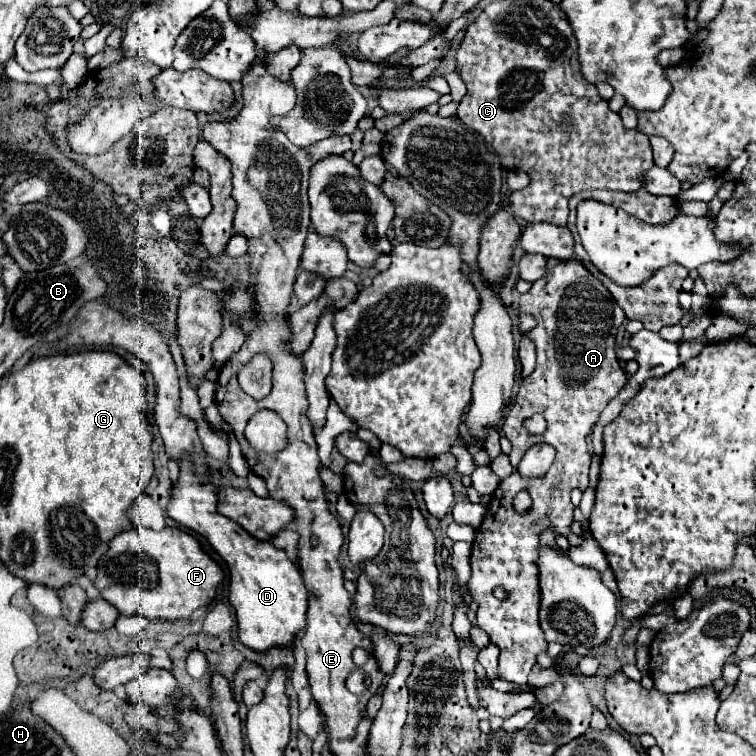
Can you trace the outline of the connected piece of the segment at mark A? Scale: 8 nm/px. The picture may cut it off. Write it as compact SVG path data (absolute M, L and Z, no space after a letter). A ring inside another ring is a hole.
M572 257L568 263L546 259L544 277L534 281L532 289L520 297L520 313L536 319L536 327L526 335L536 345L538 365L522 379L516 401L510 405L502 421L504 435L512 443L510 463L514 465L514 473L492 493L486 517L476 531L470 557L472 577L468 581L468 595L478 603L478 627L484 629L490 635L490 641L500 647L498 677L524 685L536 665L536 657L548 651L548 643L538 623L538 537L550 527L562 535L570 533L574 509L570 491L588 487L592 455L586 437L592 433L600 411L604 411L604 407L624 389L628 373L620 367L614 347L614 337L618 327L626 321L626 315L612 299L610 291L578 259ZM534 413L544 415L548 423L542 435L530 435L522 427L524 417L532 417ZM536 443L552 445L556 449L556 459L544 477L526 483L516 467L526 449ZM524 487L530 487L532 507L526 513L518 513L512 499ZM496 587L504 589L506 599L494 597Z

